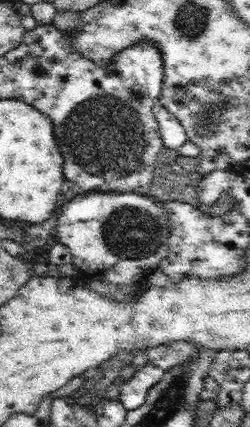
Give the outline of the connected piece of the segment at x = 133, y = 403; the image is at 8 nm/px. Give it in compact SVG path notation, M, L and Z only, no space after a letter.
M146 362L126 382L122 382L119 401L126 407L126 410L140 408L148 396L147 392L150 392L154 384L160 382L162 376L164 376L164 370Z

